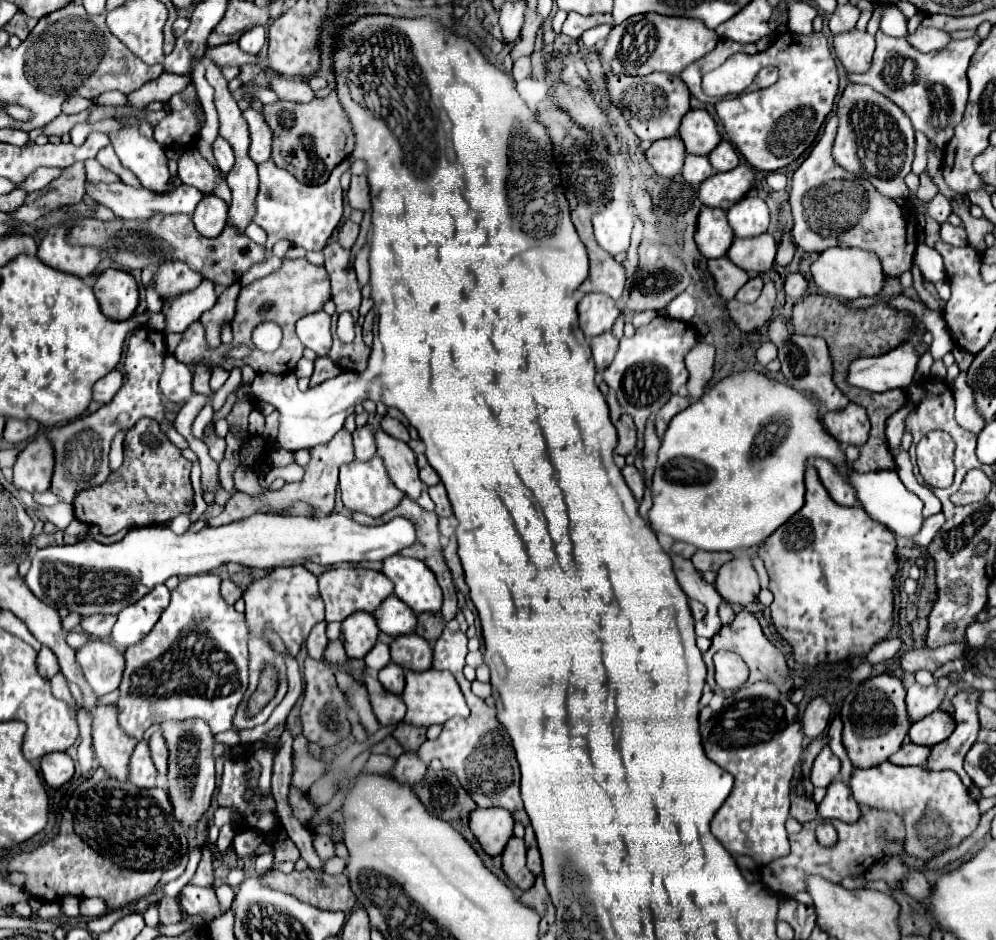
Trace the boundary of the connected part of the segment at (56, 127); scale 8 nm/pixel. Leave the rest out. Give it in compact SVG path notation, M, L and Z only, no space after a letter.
M84 110L84 112L80 112L80 114L72 114L72 116L60 114L58 118L54 118L54 122L52 122L52 124L46 124L44 128L32 130L28 136L30 136L31 141L35 141L41 134L48 137L58 136L58 138L60 138L60 136L68 134L68 132L72 130L72 126L74 126L74 124L78 124L78 122L86 122L86 120L88 120L88 116L90 116L90 110Z

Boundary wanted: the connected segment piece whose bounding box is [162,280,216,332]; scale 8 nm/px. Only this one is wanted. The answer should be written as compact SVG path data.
M202 280L202 284L192 294L184 294L176 300L164 302L164 316L166 316L166 332L184 332L192 322L196 322L202 312L210 310L216 304L214 284Z

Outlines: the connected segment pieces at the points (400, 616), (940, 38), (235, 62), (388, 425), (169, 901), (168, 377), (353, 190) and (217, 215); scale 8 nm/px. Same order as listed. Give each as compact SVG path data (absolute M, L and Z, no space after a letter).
M394 594L388 596L378 606L378 610L374 612L374 616L378 620L378 628L384 634L390 634L390 636L412 634L414 628L416 628L416 614L410 610L408 604L404 604Z
M920 26L914 34L908 34L906 40L920 52L934 52L934 50L942 50L950 42L950 36L942 30Z
M228 42L224 46L208 50L206 58L212 60L212 62L218 62L218 66L222 66L222 68L224 66L244 66L248 62L258 62L260 60L260 58L254 58L254 56L242 52L236 42Z
M384 416L380 426L382 426L382 430L384 430L384 432L388 432L390 436L394 436L394 438L398 438L398 440L402 440L402 442L408 442L408 440L410 440L408 430L406 430L406 428L404 428L404 424L402 424L402 422L398 422L396 418Z
M164 898L158 904L158 910L160 910L160 922L162 924L172 924L172 922L180 920L180 908L178 908L176 898Z
M172 354L164 360L164 372L160 378L160 390L170 402L186 402L192 396L192 370L190 366L178 362Z
M366 174L352 176L350 190L348 190L348 202L352 208L358 208L362 212L370 208L370 186L368 186Z
M206 194L196 210L194 210L194 224L196 224L196 230L202 234L202 236L218 236L224 226L226 226L226 216L228 216L228 206L224 200L220 200L218 196L214 194Z

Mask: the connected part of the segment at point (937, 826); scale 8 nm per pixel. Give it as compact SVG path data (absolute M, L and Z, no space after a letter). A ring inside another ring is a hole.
M886 760L868 770L856 768L850 778L850 790L858 804L898 814L906 828L906 854L924 862L954 844L958 846L980 822L978 804L970 798L966 786L954 770L936 772L924 766L894 766ZM914 814L918 814L918 820L914 820Z

